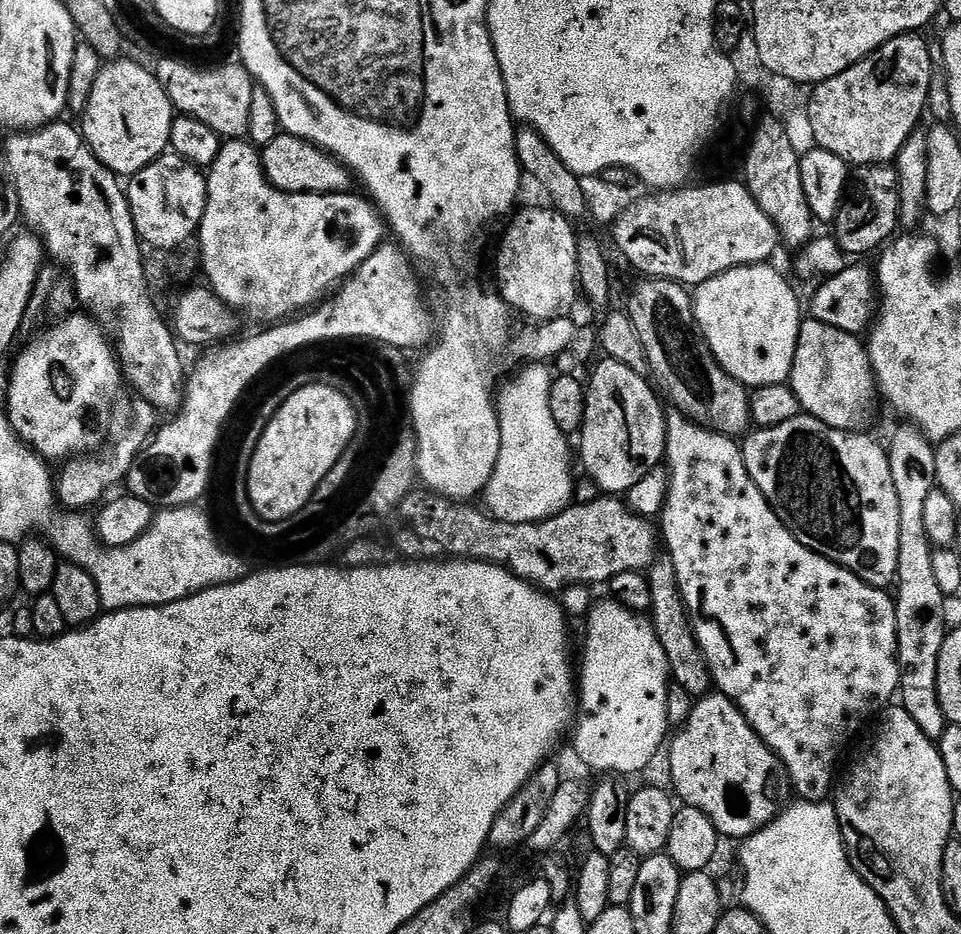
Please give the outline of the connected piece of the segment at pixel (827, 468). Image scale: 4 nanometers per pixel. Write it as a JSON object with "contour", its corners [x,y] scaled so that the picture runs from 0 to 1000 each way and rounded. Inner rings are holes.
{"contour":[[[834,443],[814,452],[814,456],[784,461],[773,472],[772,483],[783,515],[827,578],[844,591],[867,600],[906,630],[929,628],[937,592],[937,539],[919,474],[911,475],[903,465],[877,463]]]}

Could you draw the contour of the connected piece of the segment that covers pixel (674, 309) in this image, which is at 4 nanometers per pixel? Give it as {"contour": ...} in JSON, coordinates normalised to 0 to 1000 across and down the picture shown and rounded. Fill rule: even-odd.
{"contour":[[[702,302],[688,303],[682,318],[681,333],[682,359],[687,362],[696,392],[703,397],[704,405],[716,419],[716,429],[713,430],[711,440],[730,458],[746,463],[750,467],[773,468],[783,454],[778,434],[779,416],[765,407],[745,387],[745,381],[737,374],[737,368],[725,354],[724,331],[717,309]]]}

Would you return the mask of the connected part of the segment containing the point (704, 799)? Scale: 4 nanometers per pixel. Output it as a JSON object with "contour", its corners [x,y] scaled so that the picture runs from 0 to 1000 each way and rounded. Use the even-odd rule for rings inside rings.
{"contour":[[[752,743],[733,745],[721,755],[717,771],[704,786],[698,789],[699,806],[695,809],[695,818],[699,821],[699,839],[704,848],[702,851],[706,857],[708,851],[709,862],[729,868],[750,896],[759,895],[762,899],[773,901],[812,873],[820,848],[822,852],[820,828],[816,825],[816,819],[807,806],[779,777],[778,770],[770,763],[770,758],[761,747]]]}

